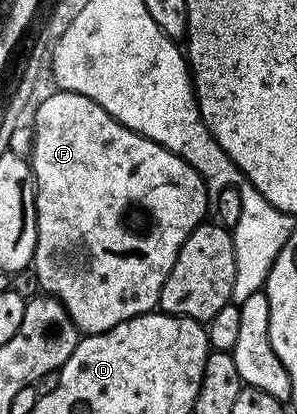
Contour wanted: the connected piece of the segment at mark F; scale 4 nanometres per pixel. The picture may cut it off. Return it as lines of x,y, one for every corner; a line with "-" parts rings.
52,91
52,96
47,96
35,108
35,137
31,140
29,163
31,173
35,175
35,217
37,218
37,246
33,267
39,279
40,289
48,296
54,296
64,306
69,318
79,329
80,333
96,336
102,332
113,330
123,320
134,316
143,316
158,305
161,286
173,270
177,254
189,234
204,223
206,212
209,212
209,189
204,182
181,157
173,154
165,146
145,138
139,132
126,128
117,122
95,100
85,98
85,94

